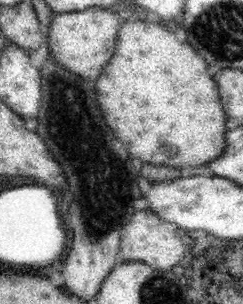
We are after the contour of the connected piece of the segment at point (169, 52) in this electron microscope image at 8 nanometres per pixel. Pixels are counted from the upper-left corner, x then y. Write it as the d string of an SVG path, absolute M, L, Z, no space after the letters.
M127 22L121 32L116 35L117 38L121 40L119 42L119 48L115 50L111 62L105 66L105 70L101 72L99 80L97 80L97 102L101 106L101 112L103 112L103 118L107 120L109 128L113 131L115 137L119 138L125 146L127 146L127 151L133 156L133 158L139 158L142 160L143 166L141 167L140 174L143 178L146 178L149 182L165 182L167 179L179 178L181 177L182 168L199 167L203 170L203 167L207 162L219 158L219 154L223 154L223 148L225 143L225 122L227 122L226 110L221 105L219 98L219 88L215 84L215 80L209 76L209 70L207 70L207 62L203 62L203 58L199 58L199 54L189 46L189 44L181 44L173 32L169 32L167 28L161 28L159 24L151 24L151 22Z

